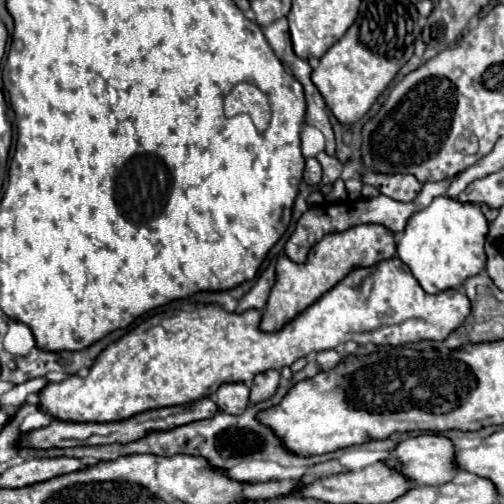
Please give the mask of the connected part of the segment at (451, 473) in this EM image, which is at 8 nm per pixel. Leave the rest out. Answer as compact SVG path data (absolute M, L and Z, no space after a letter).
M423 434L423 436L403 440L393 450L393 454L387 458L387 464L397 468L397 462L399 462L401 474L411 478L415 484L435 486L435 484L451 482L451 478L455 478L459 474L459 472L455 472L455 464L451 464L451 460L455 460L455 452L457 452L457 448L455 448L453 440L449 440L447 436L443 436L443 434Z

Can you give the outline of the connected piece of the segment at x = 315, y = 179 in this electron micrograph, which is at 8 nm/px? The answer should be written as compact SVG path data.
M307 158L305 162L305 174L303 174L305 184L317 186L321 182L321 164L315 158Z

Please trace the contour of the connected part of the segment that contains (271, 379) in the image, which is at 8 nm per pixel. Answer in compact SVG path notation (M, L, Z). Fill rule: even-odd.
M269 370L269 372L255 376L253 386L251 386L251 404L269 400L279 386L279 378L281 378L281 374L277 370Z

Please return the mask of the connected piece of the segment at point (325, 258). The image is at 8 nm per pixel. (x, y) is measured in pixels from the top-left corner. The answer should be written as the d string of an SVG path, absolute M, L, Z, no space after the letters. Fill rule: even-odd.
M361 224L357 228L339 234L327 234L321 242L317 242L311 248L307 264L293 264L289 258L281 256L277 262L277 284L271 290L259 328L263 332L281 330L291 320L295 320L295 316L299 316L311 304L315 304L315 300L327 294L335 284L339 284L355 268L375 266L379 264L379 260L389 260L393 256L395 256L395 236L379 224Z

